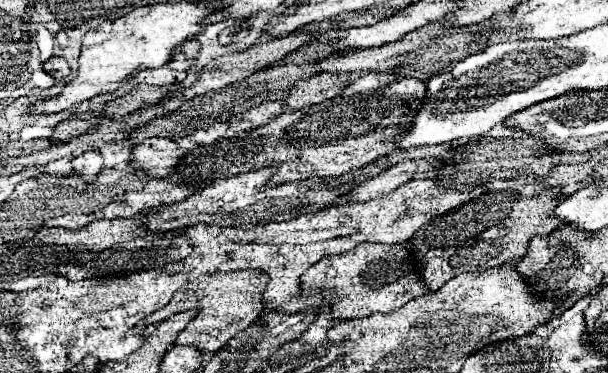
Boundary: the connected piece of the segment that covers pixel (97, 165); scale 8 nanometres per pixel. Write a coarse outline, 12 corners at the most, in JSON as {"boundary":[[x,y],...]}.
{"boundary":[[89,149],[73,159],[75,173],[93,181],[103,157]]}

